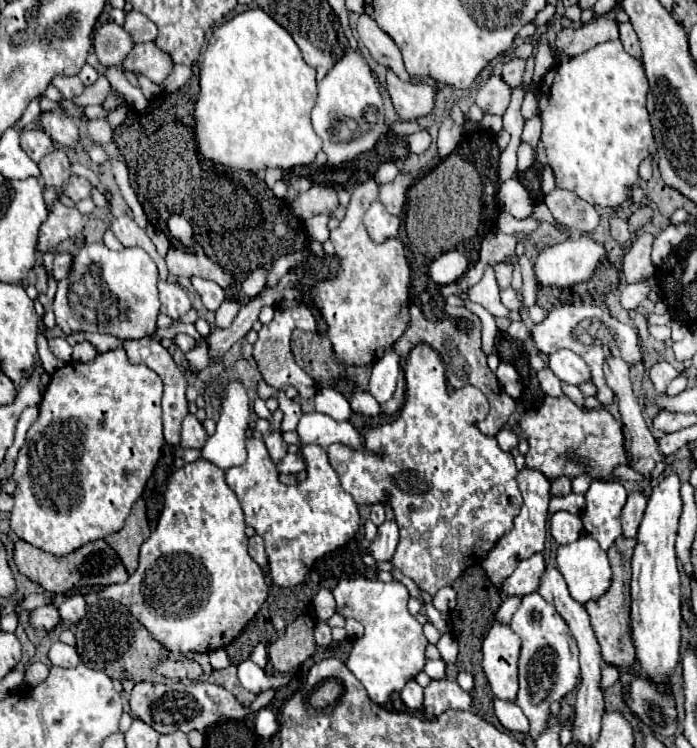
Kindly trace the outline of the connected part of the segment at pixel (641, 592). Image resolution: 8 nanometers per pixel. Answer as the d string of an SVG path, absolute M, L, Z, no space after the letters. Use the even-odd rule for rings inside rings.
M669 474L659 480L653 494L647 500L647 510L637 534L637 546L633 554L633 578L631 578L631 624L633 640L637 648L637 660L643 674L663 688L669 672L679 662L681 648L681 590L679 570L675 558L675 534L681 514L679 478Z

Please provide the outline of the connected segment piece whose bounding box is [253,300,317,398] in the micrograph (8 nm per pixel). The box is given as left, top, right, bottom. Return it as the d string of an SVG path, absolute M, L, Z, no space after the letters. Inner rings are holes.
M283 300L283 302L279 302L275 306L273 320L267 326L261 328L259 338L253 344L253 358L255 358L255 362L257 362L259 370L261 370L261 376L265 378L265 382L269 386L273 386L275 390L285 390L287 386L293 386L293 388L297 388L301 398L313 398L315 392L317 392L315 390L315 382L313 382L313 378L299 376L299 366L295 364L291 348L289 348L289 338L291 338L291 332L295 328L317 330L315 316L311 312L311 308L305 302L297 302L297 300Z

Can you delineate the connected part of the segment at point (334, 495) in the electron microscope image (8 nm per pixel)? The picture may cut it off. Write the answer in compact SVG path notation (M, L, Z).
M247 440L247 460L225 472L229 488L237 494L245 522L265 540L269 558L269 576L275 586L289 588L305 580L305 574L317 558L345 546L359 530L359 512L353 498L343 492L327 454L317 444L301 446L307 462L307 480L297 486L285 486L277 480L277 468L271 462L263 440Z

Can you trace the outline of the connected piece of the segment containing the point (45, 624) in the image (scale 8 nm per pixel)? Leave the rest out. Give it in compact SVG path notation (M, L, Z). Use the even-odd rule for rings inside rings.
M41 606L29 612L29 624L35 630L53 630L59 622L59 612L55 606Z

